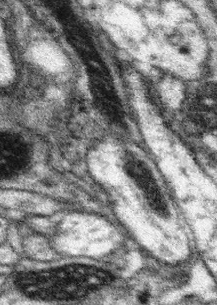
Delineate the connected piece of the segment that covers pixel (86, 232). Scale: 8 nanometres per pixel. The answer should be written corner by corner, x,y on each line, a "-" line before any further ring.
70,211
64,219
57,223
56,233
51,238
51,248
61,252
64,256
84,257
99,260
113,254
126,240
127,233
123,224
115,225
103,215
97,213
82,213

